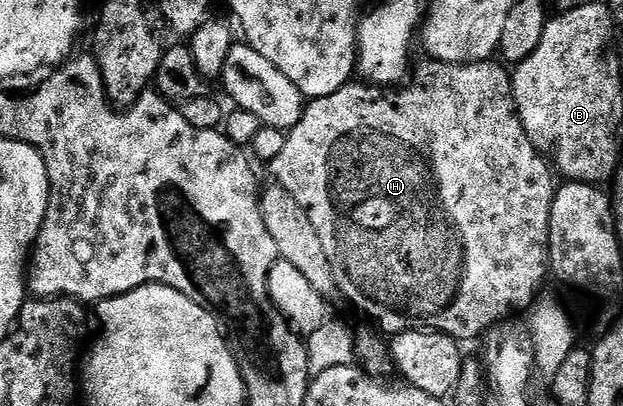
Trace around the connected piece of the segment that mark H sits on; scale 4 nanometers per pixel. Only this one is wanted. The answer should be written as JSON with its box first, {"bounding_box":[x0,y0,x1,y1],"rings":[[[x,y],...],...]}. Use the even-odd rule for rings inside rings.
{"bounding_box":[269,59,557,341],"rings":[[[486,59],[485,61],[477,61],[476,63],[457,63],[454,65],[439,63],[438,65],[431,65],[435,67],[421,72],[419,80],[416,83],[408,82],[406,85],[396,86],[392,90],[395,91],[392,95],[379,95],[380,88],[375,85],[364,85],[359,81],[349,82],[341,89],[337,89],[337,93],[329,93],[329,97],[310,100],[304,106],[301,121],[297,121],[297,125],[287,132],[285,149],[269,164],[269,171],[275,174],[274,182],[278,186],[289,189],[289,193],[293,193],[297,205],[301,205],[301,209],[305,209],[309,221],[313,221],[313,229],[317,229],[317,237],[321,240],[321,246],[325,248],[325,257],[329,257],[329,269],[333,269],[333,277],[335,278],[338,294],[340,296],[343,294],[357,310],[364,311],[373,322],[379,323],[380,329],[378,328],[378,330],[380,332],[387,331],[386,333],[390,333],[391,335],[399,335],[403,331],[440,331],[460,341],[475,339],[482,331],[489,330],[494,323],[501,322],[510,311],[515,311],[518,307],[524,307],[524,309],[530,308],[537,298],[537,292],[535,290],[542,285],[543,278],[548,278],[549,217],[553,209],[553,197],[557,190],[557,182],[555,183],[556,176],[553,174],[552,164],[536,151],[533,144],[529,141],[525,129],[521,125],[521,117],[517,113],[515,102],[513,101],[511,71],[502,62],[499,62],[500,64],[495,62],[491,59]]]}

